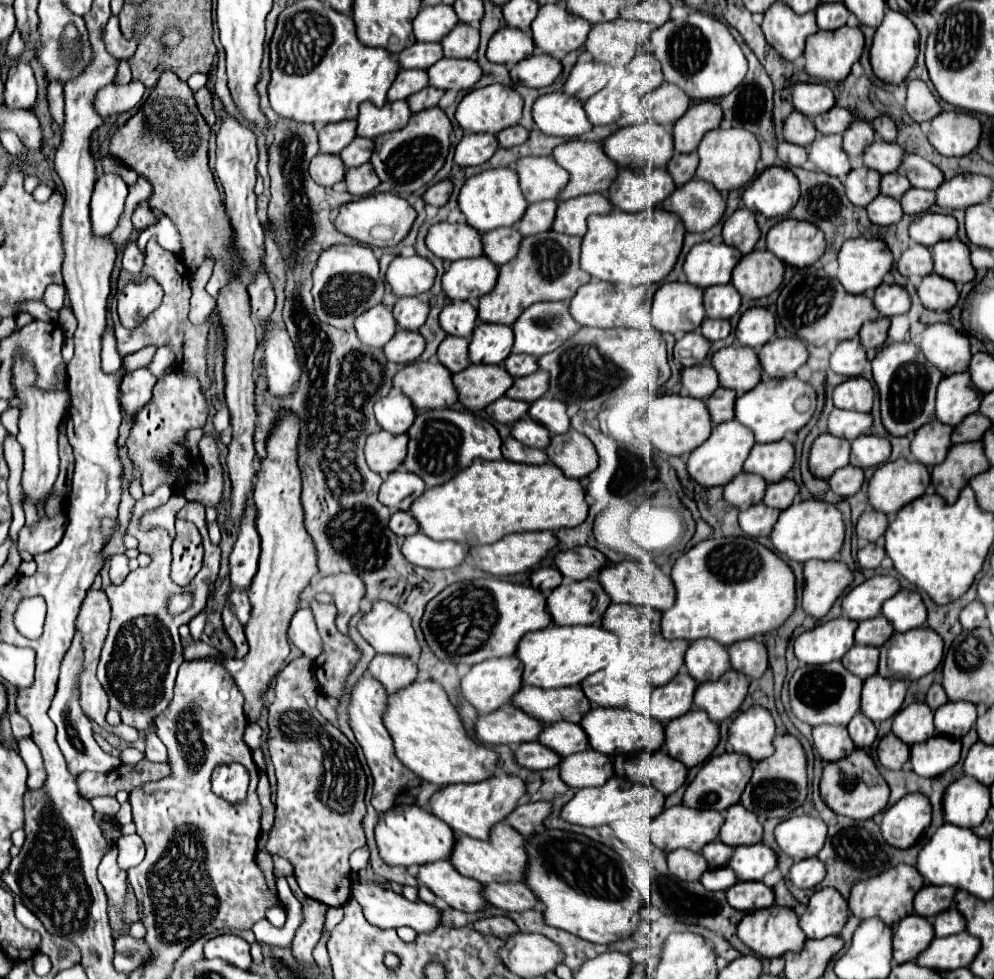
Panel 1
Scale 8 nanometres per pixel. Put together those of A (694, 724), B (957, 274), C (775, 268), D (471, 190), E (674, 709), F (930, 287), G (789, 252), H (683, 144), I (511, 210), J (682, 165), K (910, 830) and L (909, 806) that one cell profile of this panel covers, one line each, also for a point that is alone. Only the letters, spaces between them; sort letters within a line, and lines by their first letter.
A
B
C
D I
E
F
G
H
J
K L

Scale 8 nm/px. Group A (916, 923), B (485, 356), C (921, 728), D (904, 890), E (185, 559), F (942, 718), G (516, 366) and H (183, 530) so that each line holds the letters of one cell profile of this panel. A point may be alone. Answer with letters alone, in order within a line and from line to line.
A
B
C
D
E H
F
G

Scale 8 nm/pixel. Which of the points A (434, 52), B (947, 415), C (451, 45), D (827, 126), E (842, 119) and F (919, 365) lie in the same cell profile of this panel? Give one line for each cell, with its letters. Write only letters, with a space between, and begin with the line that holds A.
A
B
C
D E
F

